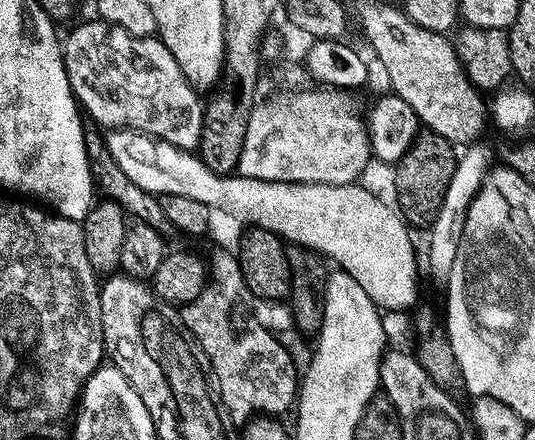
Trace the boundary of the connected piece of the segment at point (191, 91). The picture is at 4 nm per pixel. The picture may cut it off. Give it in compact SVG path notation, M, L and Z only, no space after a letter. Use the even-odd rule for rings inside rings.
M95 21L78 27L62 42L72 93L76 95L83 113L89 119L92 117L98 125L108 126L109 131L137 130L140 134L148 134L151 138L157 138L159 142L165 142L179 150L195 151L202 140L206 102L205 99L200 99L203 97L186 80L170 48L166 48L159 37L139 38L109 22Z

